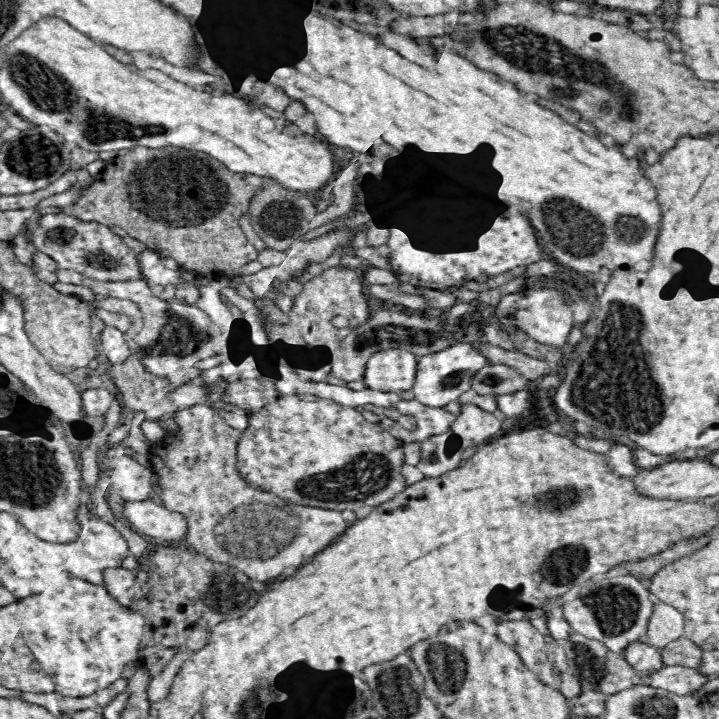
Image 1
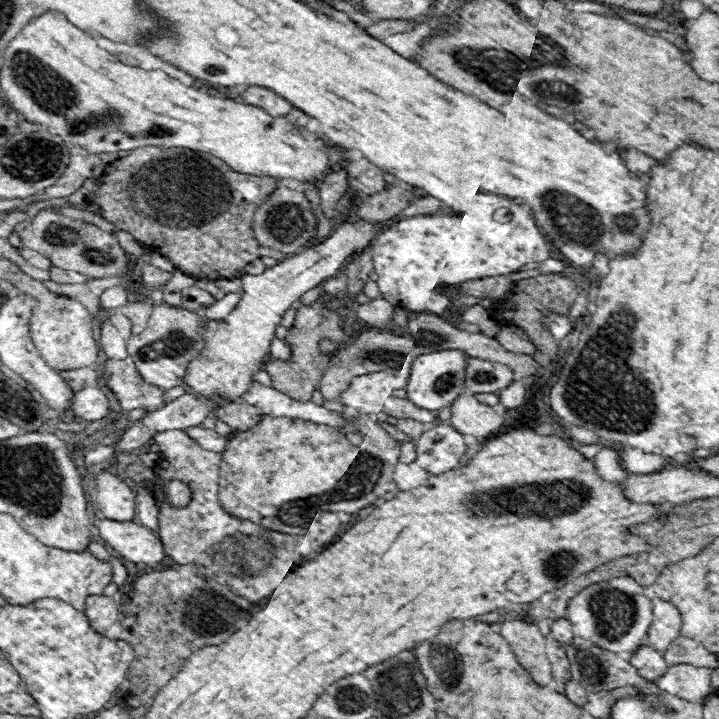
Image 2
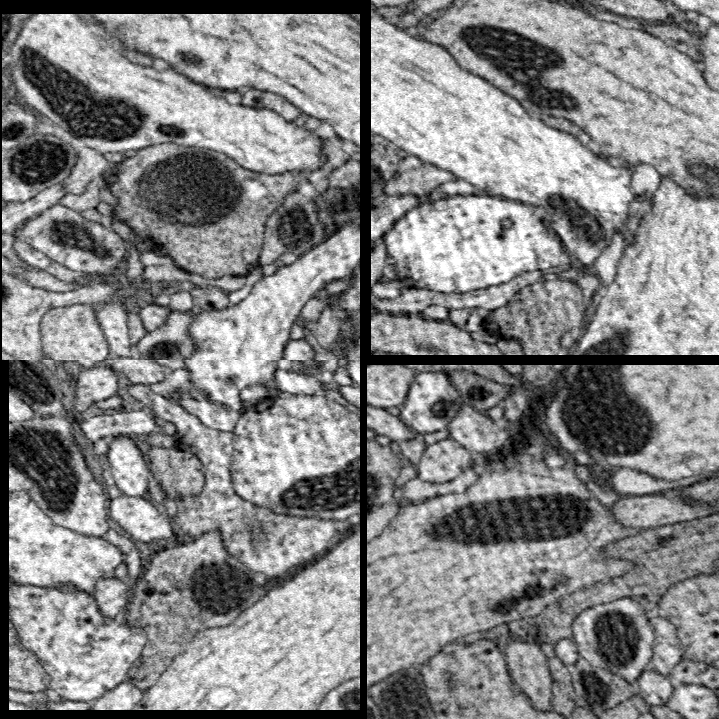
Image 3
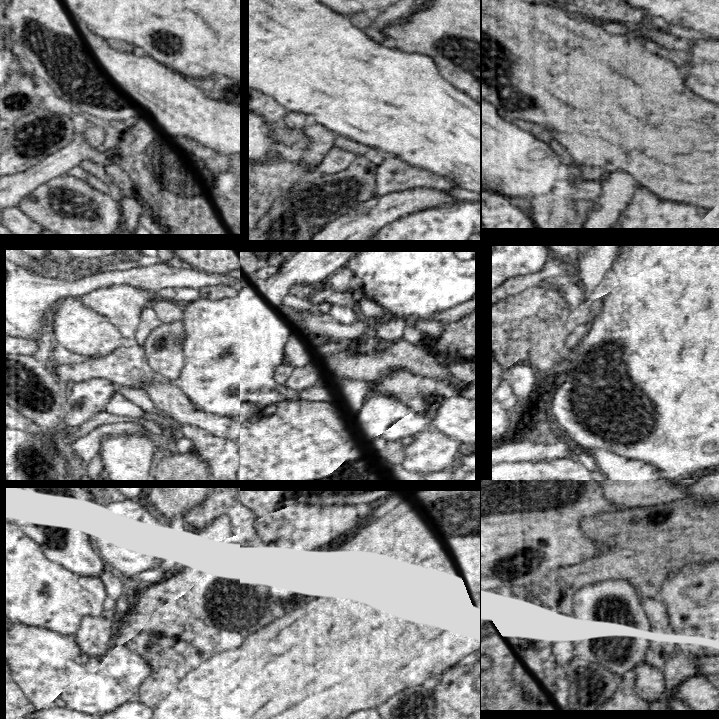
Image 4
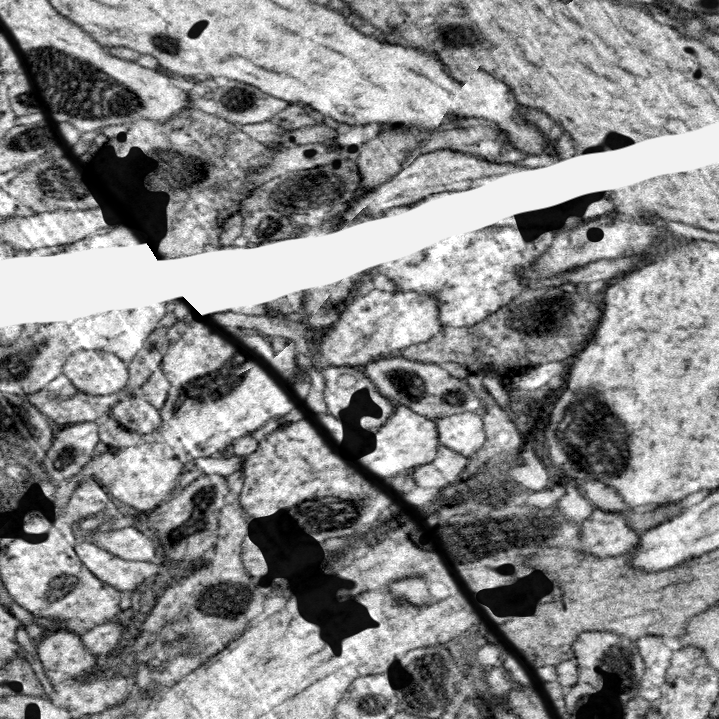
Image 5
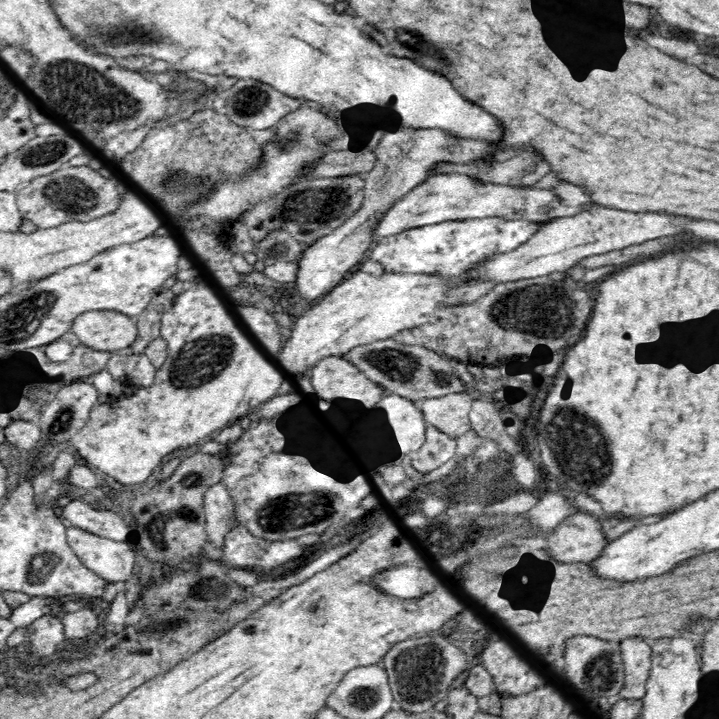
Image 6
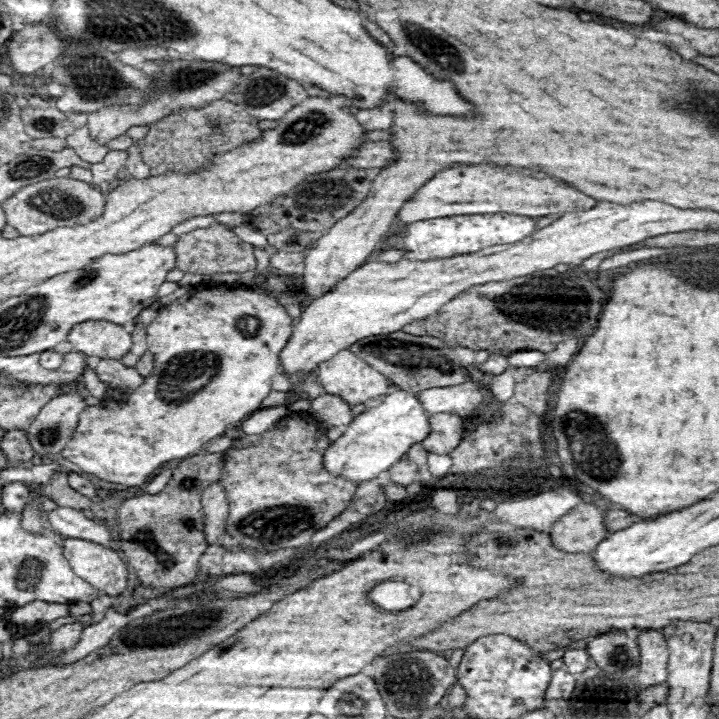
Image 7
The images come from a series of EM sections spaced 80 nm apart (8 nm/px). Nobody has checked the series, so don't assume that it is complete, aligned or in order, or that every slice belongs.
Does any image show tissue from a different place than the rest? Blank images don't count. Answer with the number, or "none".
none

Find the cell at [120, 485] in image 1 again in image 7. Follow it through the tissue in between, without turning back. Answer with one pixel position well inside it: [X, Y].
[216, 349]

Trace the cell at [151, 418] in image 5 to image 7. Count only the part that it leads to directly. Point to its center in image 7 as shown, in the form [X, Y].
[115, 375]

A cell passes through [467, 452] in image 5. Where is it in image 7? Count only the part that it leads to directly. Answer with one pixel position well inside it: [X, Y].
[463, 399]

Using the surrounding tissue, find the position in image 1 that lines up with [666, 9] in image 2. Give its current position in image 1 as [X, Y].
[667, 11]

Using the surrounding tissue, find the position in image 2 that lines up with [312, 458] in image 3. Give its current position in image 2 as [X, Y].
[298, 480]

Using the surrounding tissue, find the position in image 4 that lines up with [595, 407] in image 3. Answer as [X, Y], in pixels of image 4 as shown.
[606, 392]

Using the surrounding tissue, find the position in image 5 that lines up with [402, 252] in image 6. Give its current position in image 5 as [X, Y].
[414, 263]

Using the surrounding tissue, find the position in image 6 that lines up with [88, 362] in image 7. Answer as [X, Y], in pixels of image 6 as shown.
[96, 354]

